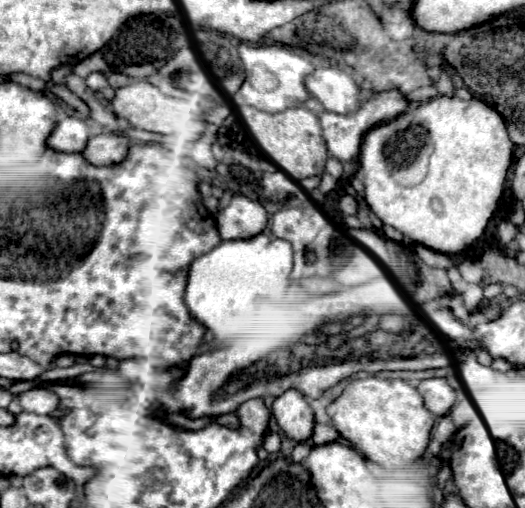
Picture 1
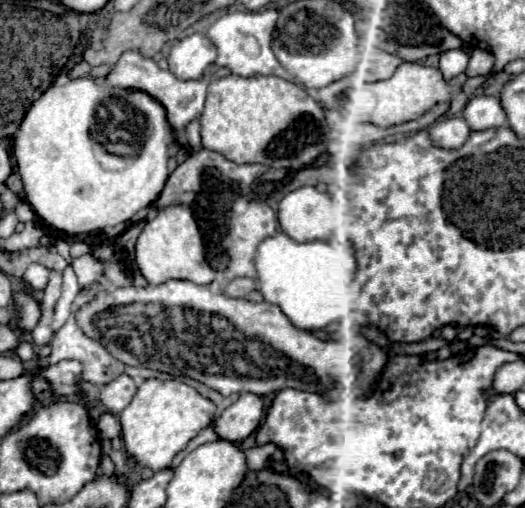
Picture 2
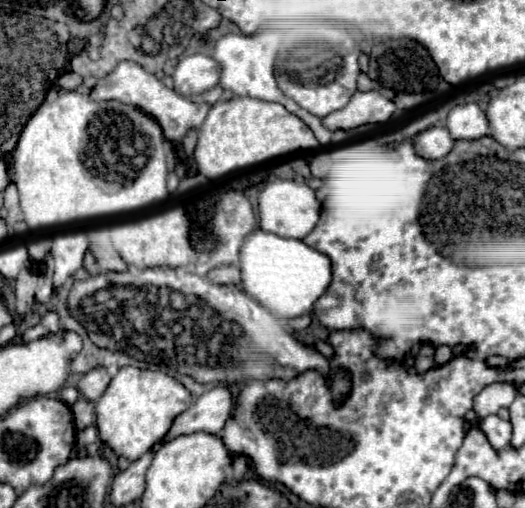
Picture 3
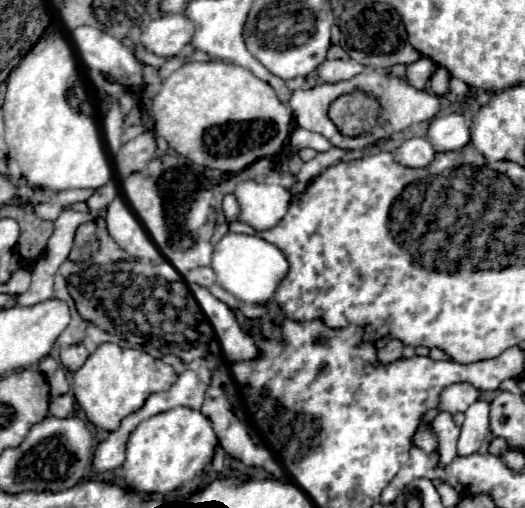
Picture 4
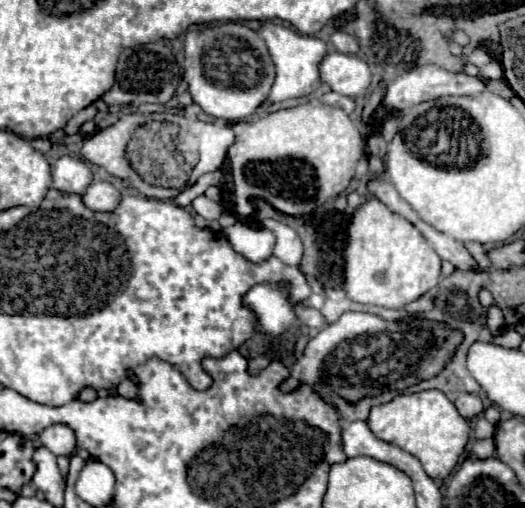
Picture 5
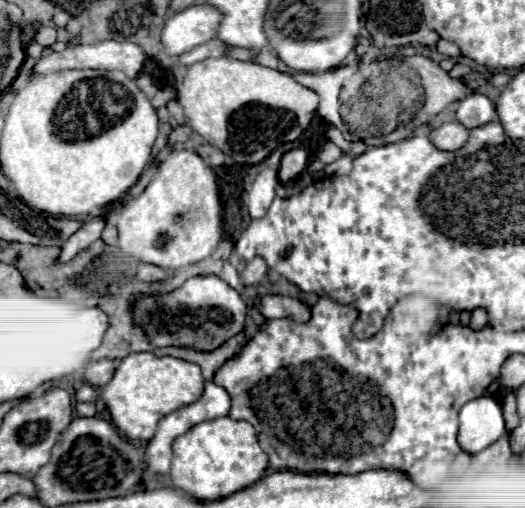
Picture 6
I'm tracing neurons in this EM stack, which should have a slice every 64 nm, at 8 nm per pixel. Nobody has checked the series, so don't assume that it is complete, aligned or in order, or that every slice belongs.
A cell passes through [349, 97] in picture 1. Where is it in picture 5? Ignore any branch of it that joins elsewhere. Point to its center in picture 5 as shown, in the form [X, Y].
[347, 75]

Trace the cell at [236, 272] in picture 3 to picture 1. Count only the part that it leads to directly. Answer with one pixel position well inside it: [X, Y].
[316, 286]

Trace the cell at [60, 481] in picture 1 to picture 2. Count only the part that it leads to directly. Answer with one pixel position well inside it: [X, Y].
[499, 472]

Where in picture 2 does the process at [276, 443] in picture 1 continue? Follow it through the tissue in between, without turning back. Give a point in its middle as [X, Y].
[257, 458]

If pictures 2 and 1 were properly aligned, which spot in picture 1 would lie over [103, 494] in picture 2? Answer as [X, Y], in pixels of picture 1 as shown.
[447, 493]

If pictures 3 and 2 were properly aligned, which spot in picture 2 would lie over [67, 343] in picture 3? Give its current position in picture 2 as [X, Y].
[90, 354]

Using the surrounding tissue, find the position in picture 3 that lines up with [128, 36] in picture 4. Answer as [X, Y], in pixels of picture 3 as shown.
[165, 72]

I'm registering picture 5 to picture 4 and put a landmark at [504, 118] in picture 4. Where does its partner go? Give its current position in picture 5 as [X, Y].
[20, 163]

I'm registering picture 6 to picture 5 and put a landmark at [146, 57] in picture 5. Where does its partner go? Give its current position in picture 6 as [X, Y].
[391, 3]

